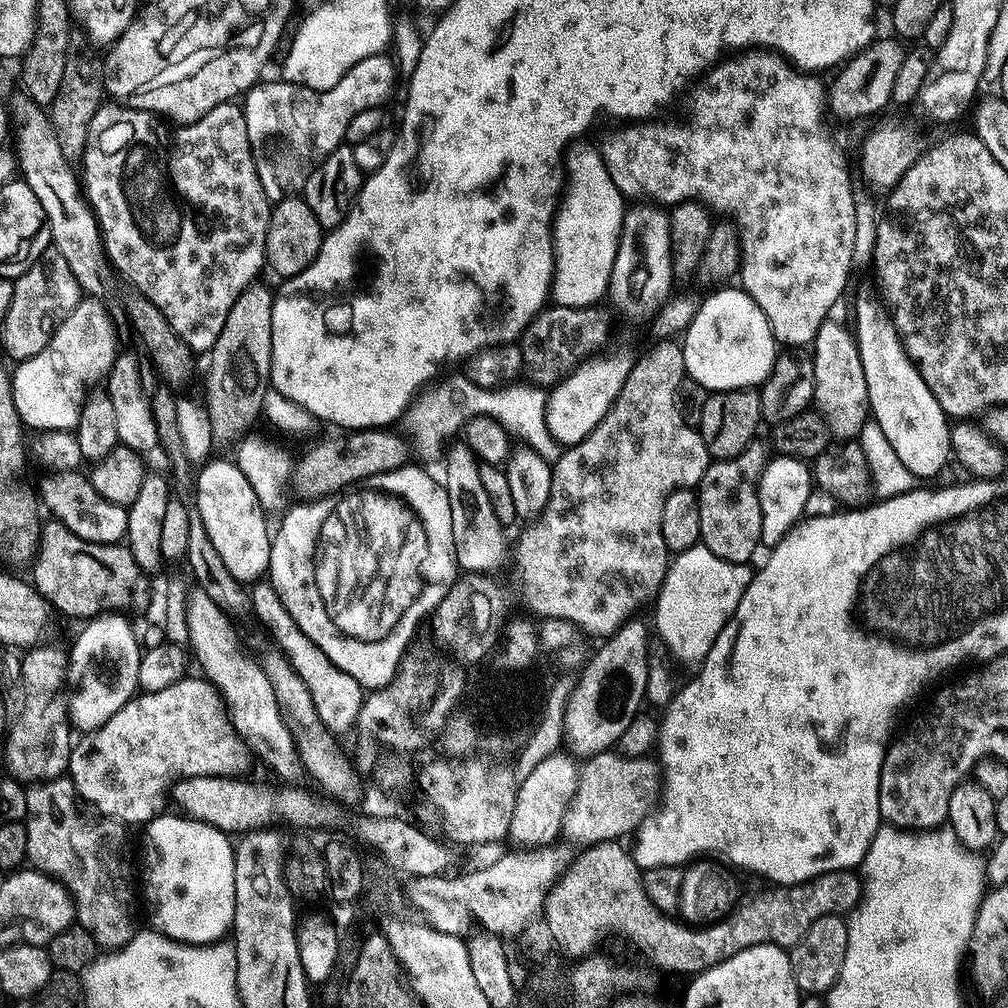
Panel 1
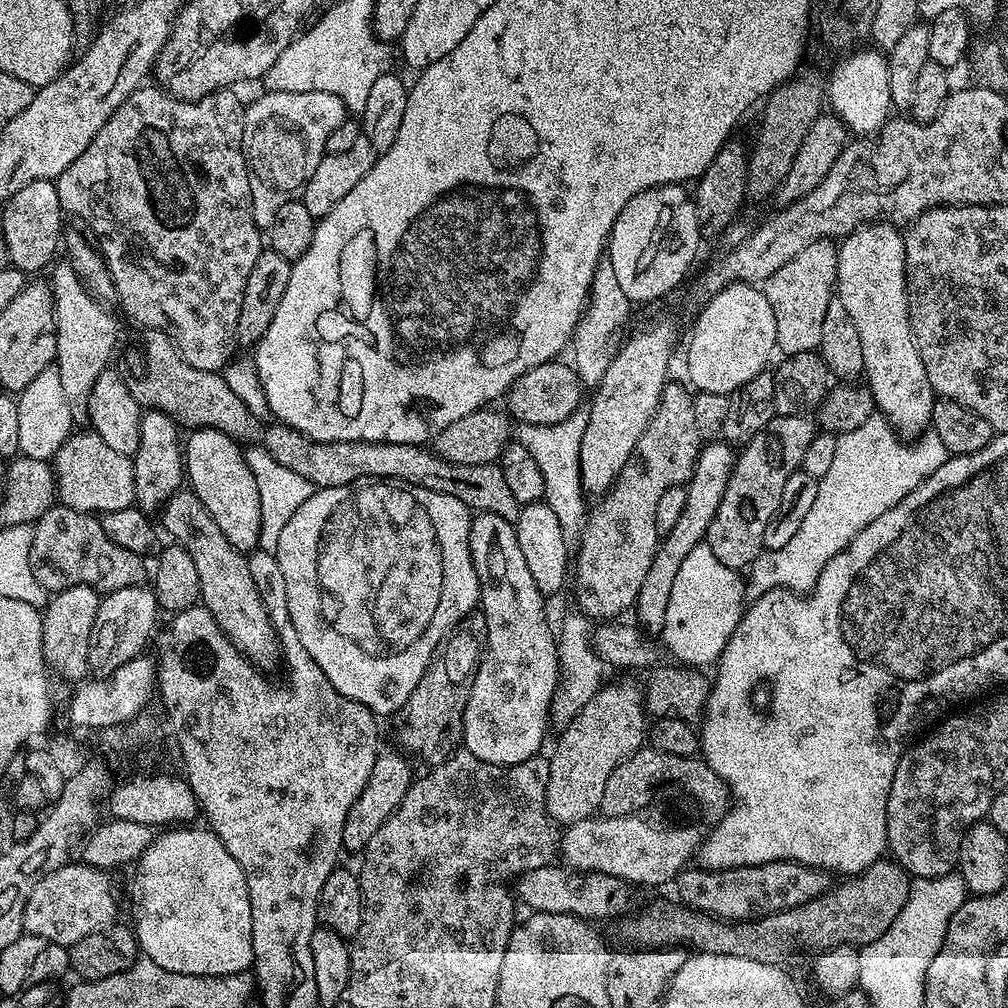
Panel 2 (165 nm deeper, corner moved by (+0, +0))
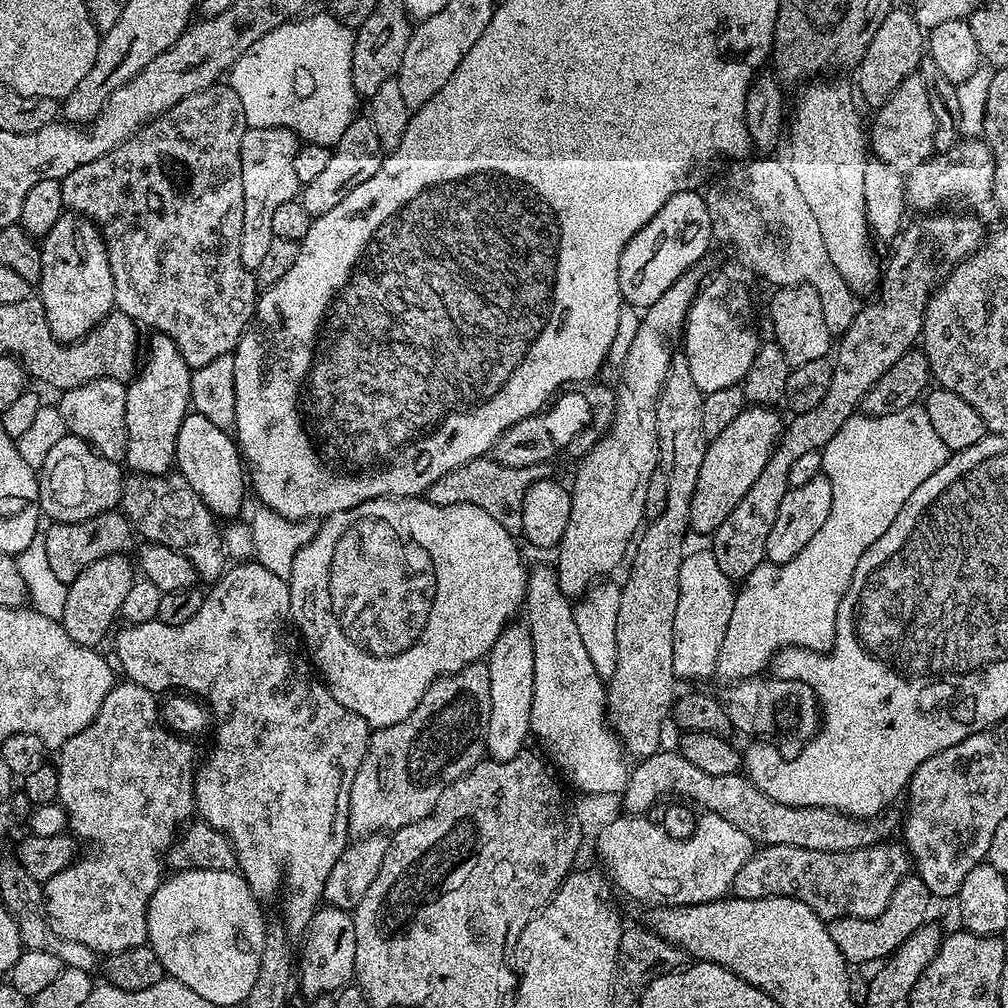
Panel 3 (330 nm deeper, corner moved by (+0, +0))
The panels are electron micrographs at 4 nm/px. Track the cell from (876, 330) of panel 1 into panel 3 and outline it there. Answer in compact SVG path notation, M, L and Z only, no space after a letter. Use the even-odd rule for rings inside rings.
M820 82L807 85L809 88L801 94L800 101L796 104L796 117L793 120L791 117L790 131L786 136L786 148L788 144L786 161L790 173L794 174L794 179L798 182L800 192L814 213L819 229L822 230L826 251L830 254L830 262L838 266L838 274L842 274L842 278L846 278L846 282L853 286L874 282L876 284L881 279L882 268L881 265L876 265L876 256L872 253L874 240L870 235L866 193L862 187L866 170L866 132L865 129L864 132L860 129L860 116L856 113L846 89L839 88L836 84L816 83Z

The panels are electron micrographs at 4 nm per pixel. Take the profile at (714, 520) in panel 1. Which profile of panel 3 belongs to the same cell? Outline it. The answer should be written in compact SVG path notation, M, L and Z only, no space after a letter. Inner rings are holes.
M937 210L931 214L921 215L916 218L920 220L914 221L912 225L909 223L901 231L894 244L896 249L893 250L892 257L888 260L888 268L886 264L882 272L880 287L882 286L883 289L880 297L873 304L865 303L861 307L854 322L850 322L850 326L839 337L838 343L835 345L834 371L826 398L822 398L822 402L818 402L818 406L814 406L814 410L806 410L793 415L791 417L793 420L787 421L779 444L773 448L772 456L766 462L766 470L762 470L762 474L758 474L758 482L754 482L754 486L750 486L750 490L746 490L746 498L742 498L742 502L738 502L738 506L734 506L734 510L730 510L730 518L726 518L726 522L722 522L722 526L718 526L718 530L711 533L710 551L714 562L718 562L722 574L729 576L732 581L744 581L759 564L765 563L766 537L769 536L770 529L774 527L774 518L778 518L778 506L782 506L782 498L786 498L788 493L790 466L794 466L794 462L801 454L807 454L810 450L815 452L823 450L830 442L830 438L834 438L834 434L838 434L838 430L842 430L845 422L851 416L857 415L864 395L907 352L913 351L915 344L912 343L915 340L917 343L921 339L924 330L924 311L940 281L945 280L959 264L964 263L984 243L986 231L984 232L985 225L980 217L975 214L959 216L956 212L959 211Z

